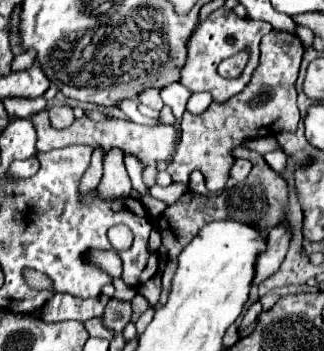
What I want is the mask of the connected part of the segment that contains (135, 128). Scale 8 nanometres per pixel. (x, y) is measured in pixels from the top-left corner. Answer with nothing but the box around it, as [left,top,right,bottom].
[31,110,175,186]

